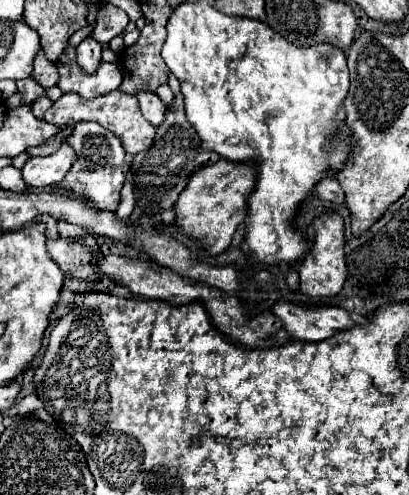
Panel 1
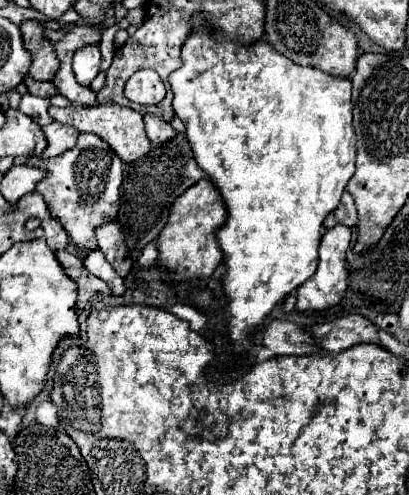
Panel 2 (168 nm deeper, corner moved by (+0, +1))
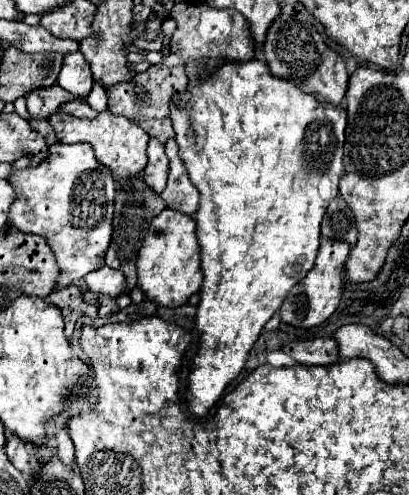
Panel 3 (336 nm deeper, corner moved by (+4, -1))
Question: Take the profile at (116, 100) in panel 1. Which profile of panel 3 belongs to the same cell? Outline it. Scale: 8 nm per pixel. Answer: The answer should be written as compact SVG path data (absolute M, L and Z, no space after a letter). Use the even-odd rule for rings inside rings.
M57 110L55 114L49 116L49 124L53 126L53 130L57 134L57 140L63 142L63 144L89 142L95 150L97 160L111 168L117 184L123 184L127 178L141 172L147 164L149 134L141 126L135 126L135 122L131 122L129 118L115 116L109 110L105 110L105 112L99 112L97 118L87 120L87 118L75 118L75 116L69 116L69 114Z

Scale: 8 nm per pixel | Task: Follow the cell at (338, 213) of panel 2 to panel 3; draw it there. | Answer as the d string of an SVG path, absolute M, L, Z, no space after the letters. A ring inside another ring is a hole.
M337 196L331 200L327 214L321 222L321 234L325 238L333 238L333 240L345 240L351 246L355 246L357 242L357 228L355 228L355 218L351 208L347 206L347 202Z

